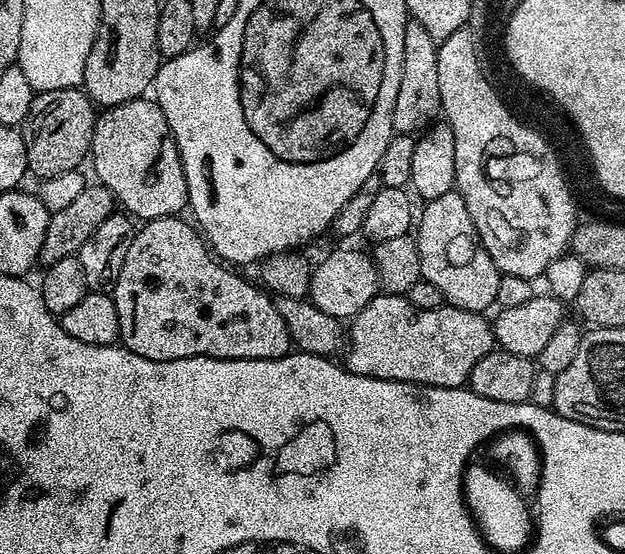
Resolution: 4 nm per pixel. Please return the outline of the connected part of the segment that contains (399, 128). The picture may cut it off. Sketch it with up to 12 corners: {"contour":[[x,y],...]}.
{"contour":[[409,20],[392,131],[419,135],[441,116],[438,42]]}

